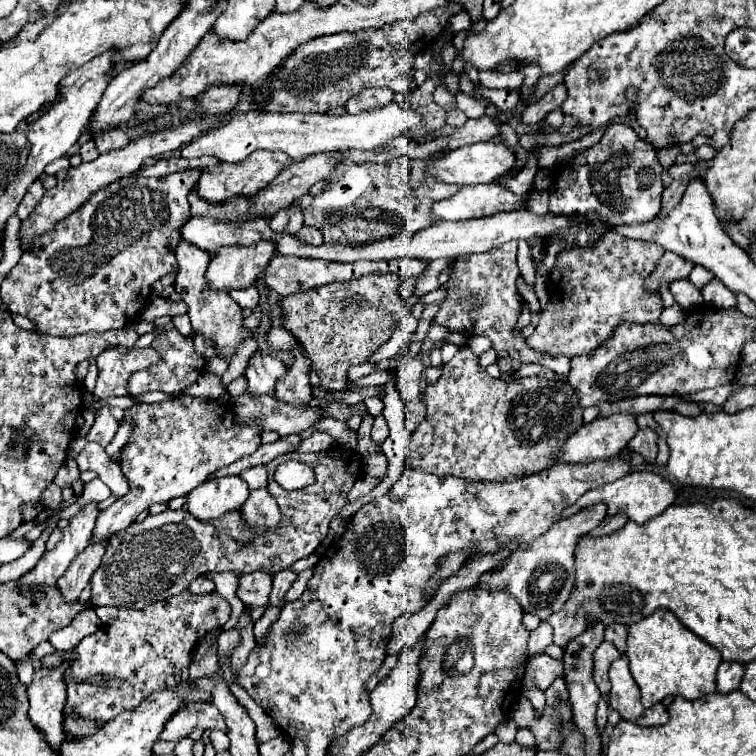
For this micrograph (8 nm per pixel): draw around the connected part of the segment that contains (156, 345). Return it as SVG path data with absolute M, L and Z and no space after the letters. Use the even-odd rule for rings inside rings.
M175 328L167 331L167 333L157 335L153 339L151 347L159 351L161 363L157 363L155 367L147 367L145 371L137 371L137 373L131 375L131 379L129 379L129 393L131 395L139 395L139 393L147 393L147 391L163 391L163 393L179 395L189 385L193 385L197 381L197 377L207 367L207 361L201 355L197 355L197 351L193 347L193 337L191 335L187 337L183 336Z

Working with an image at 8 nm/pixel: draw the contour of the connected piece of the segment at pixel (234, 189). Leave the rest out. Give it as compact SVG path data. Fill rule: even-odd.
M255 151L253 155L249 155L249 159L241 161L241 163L219 163L215 167L209 167L203 171L199 183L197 183L197 195L201 195L203 201L213 203L213 205L223 205L227 201L231 201L233 197L239 195L255 195L261 187L267 187L281 171L285 165L289 165L291 159L281 155L281 153L269 153L269 151Z

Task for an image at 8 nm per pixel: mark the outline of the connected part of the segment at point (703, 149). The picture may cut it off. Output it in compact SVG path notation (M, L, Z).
M702 145L701 147L695 149L694 152L688 155L680 153L677 156L676 163L677 164L682 164L685 162L697 163L701 161L709 162L715 157L716 153L717 151L713 149L711 146Z

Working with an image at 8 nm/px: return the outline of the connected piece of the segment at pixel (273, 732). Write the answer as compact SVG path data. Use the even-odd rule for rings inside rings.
M233 683L231 689L233 689L233 695L237 695L237 701L241 705L245 705L245 709L249 711L249 717L255 723L255 736L259 743L263 743L263 741L267 742L273 739L273 737L280 735L281 729L279 729L279 725L247 695L247 691L243 687L239 687L237 683Z

